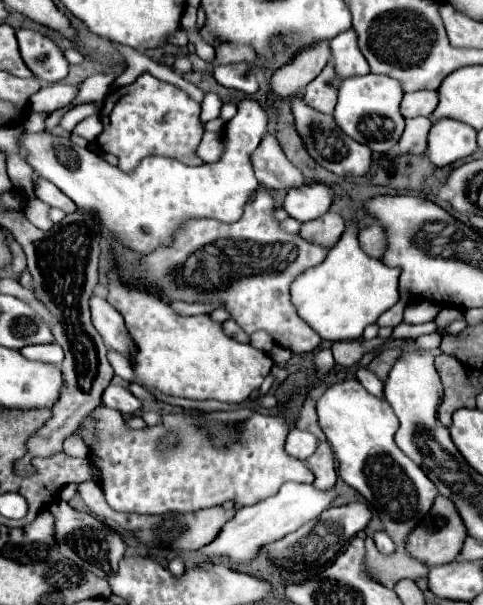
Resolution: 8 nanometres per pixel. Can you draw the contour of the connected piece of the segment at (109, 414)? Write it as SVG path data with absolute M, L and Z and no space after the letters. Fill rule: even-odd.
M98 406L76 430L78 434L86 426L90 418L96 418L96 434L100 444L92 448L92 462L100 468L102 480L100 486L104 490L104 496L114 510L120 512L136 512L136 514L168 514L168 512L194 512L208 506L218 506L226 502L234 502L240 506L252 506L258 500L264 500L280 490L280 486L288 480L294 482L314 482L312 470L306 466L304 460L290 458L284 450L286 434L290 432L290 424L284 414L278 416L252 416L248 418L240 428L240 442L228 446L228 448L214 448L204 436L200 426L196 424L198 418L192 414L168 414L164 416L162 426L146 428L146 430L134 430L128 428L122 414L118 410ZM174 436L176 444L170 450L160 448L160 438Z

